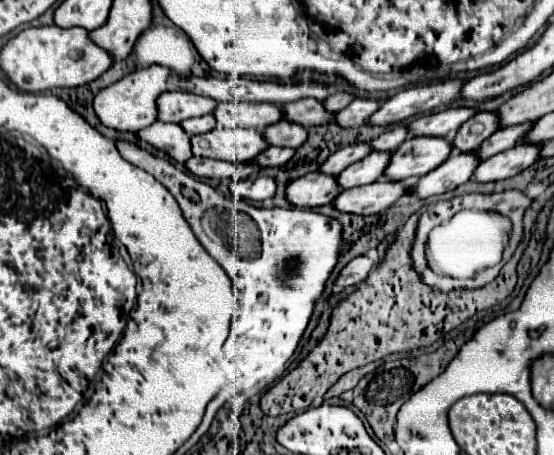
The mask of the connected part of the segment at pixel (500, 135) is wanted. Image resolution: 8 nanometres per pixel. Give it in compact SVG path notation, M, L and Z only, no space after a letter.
M523 123L523 125L515 125L515 127L507 127L501 131L495 131L491 137L487 137L477 149L475 153L479 153L479 161L485 161L505 149L515 147L515 143L531 129L531 123Z

